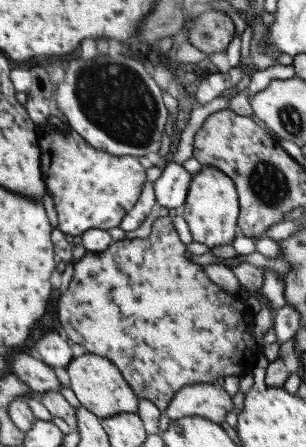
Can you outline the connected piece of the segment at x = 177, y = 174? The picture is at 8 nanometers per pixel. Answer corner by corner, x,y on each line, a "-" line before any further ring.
167,163
165,169
161,171
161,177
157,181
153,181
155,201
161,207
167,207
169,211
183,205
191,179
193,179
193,175
189,175
183,169
183,165

